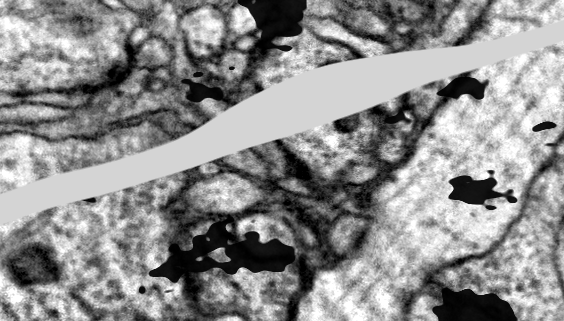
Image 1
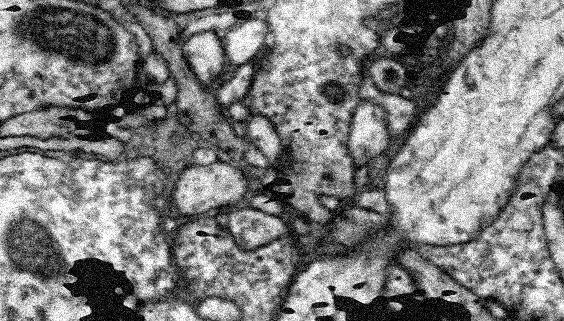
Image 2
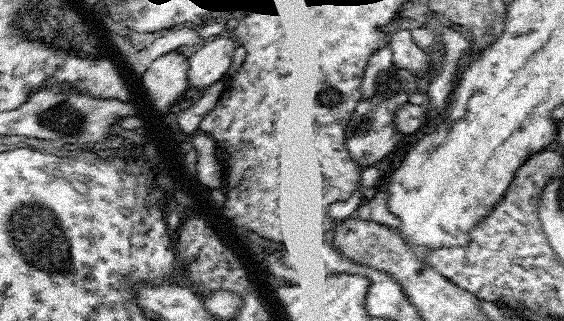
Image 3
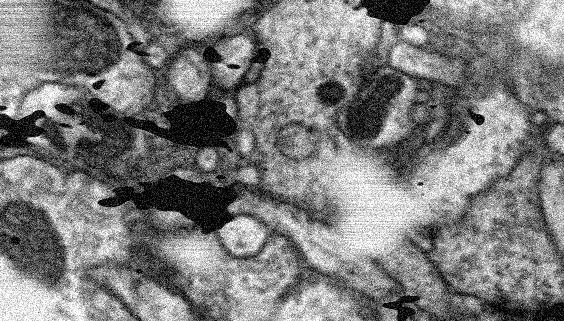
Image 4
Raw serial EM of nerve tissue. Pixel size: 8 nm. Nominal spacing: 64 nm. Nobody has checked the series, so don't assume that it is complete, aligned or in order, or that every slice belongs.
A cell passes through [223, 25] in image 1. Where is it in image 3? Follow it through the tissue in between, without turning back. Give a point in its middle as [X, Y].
[165, 80]

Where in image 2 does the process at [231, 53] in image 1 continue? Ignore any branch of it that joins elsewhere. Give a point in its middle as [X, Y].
[238, 110]

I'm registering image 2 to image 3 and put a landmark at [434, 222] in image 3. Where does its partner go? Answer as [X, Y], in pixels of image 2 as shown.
[438, 214]

